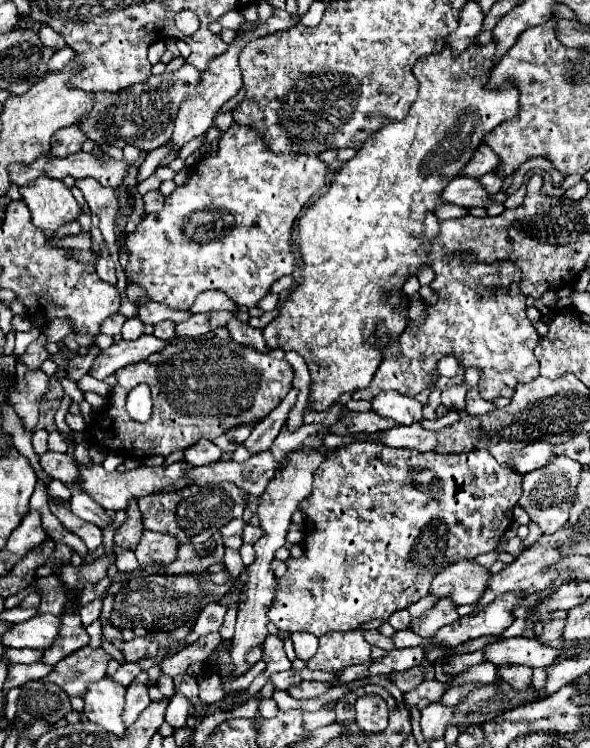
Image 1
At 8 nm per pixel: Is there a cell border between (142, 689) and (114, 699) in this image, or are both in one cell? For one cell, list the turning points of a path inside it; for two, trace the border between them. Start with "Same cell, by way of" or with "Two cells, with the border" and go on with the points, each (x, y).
Two cells, with the border (127, 687), (123, 715), (123, 719), (127, 727)

